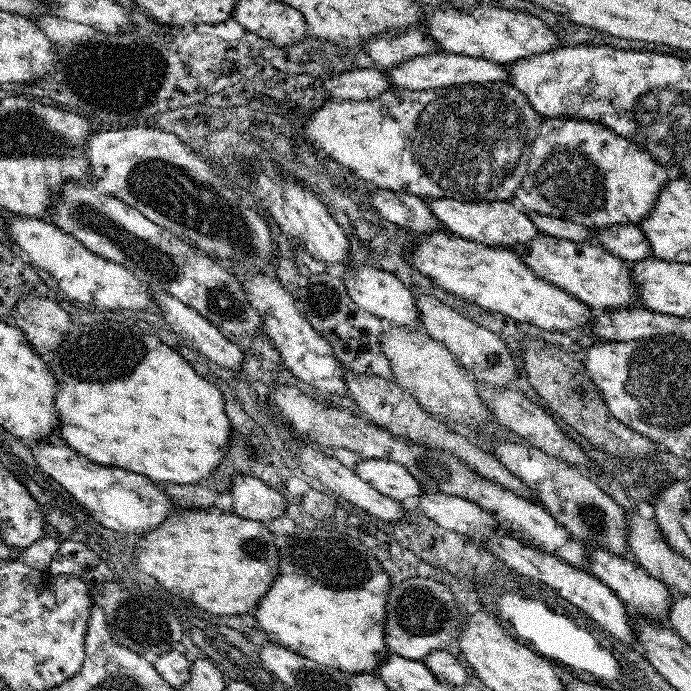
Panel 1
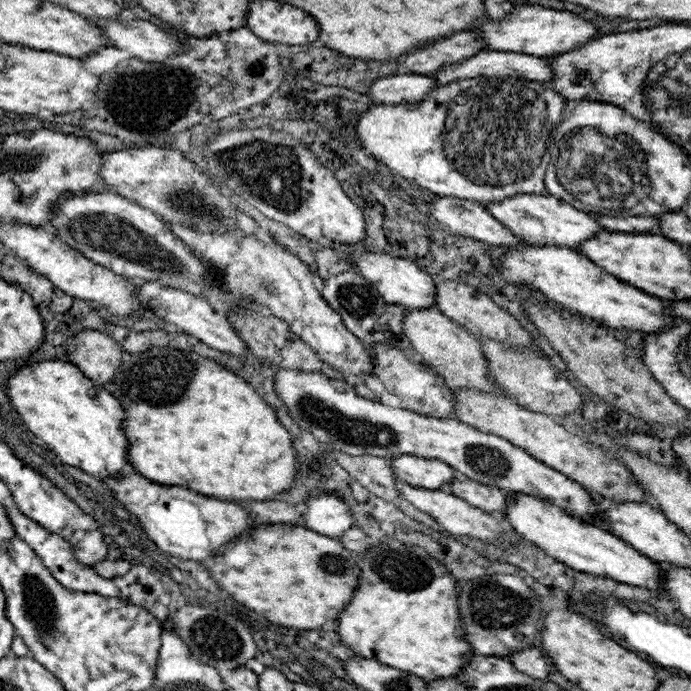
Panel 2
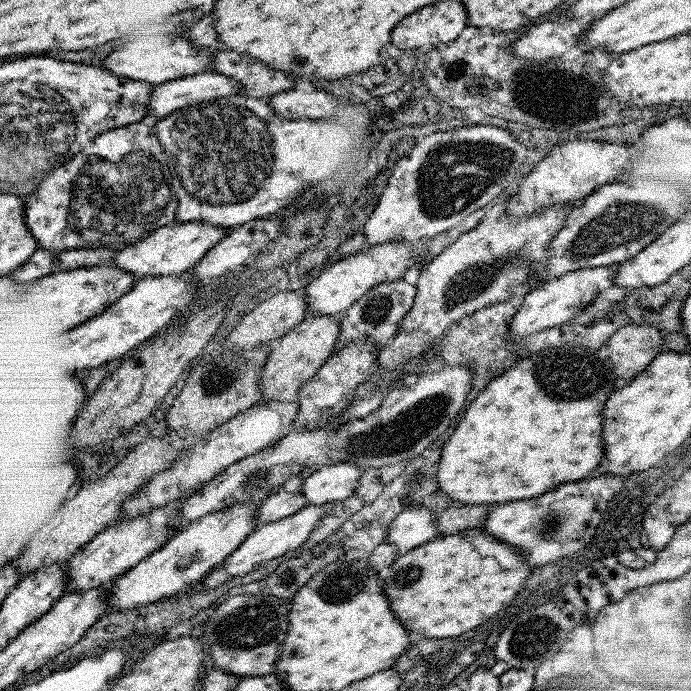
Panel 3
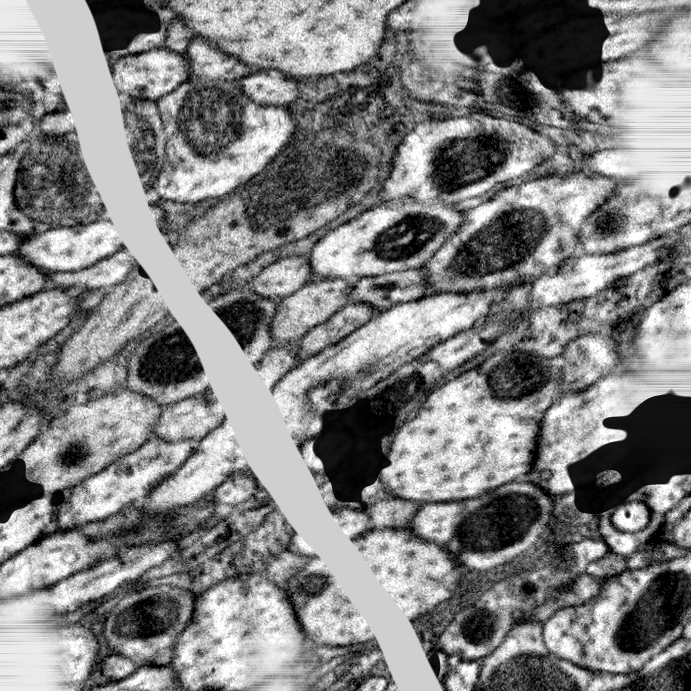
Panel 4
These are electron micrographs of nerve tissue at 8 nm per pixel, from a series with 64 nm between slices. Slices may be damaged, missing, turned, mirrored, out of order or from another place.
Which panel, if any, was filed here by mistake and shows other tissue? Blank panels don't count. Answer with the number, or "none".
none

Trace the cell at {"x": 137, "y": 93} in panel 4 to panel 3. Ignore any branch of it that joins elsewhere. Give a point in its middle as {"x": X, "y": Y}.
{"x": 167, "y": 98}

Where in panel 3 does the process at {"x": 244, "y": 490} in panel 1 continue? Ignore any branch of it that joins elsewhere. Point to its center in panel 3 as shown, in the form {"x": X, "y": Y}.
{"x": 415, "y": 526}

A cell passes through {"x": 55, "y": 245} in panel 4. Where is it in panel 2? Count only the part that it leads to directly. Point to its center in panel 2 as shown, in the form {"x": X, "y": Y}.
{"x": 539, "y": 220}

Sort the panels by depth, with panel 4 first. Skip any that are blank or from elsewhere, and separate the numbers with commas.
4, 3, 2, 1

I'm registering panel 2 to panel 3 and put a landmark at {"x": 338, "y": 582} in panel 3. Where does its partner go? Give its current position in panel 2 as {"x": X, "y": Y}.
{"x": 412, "y": 569}

